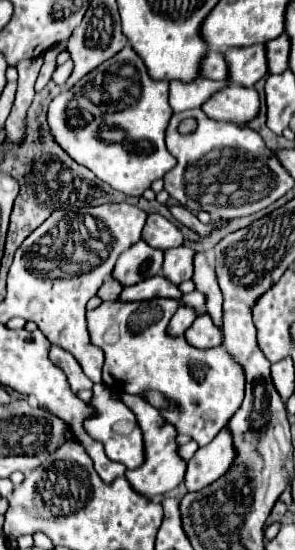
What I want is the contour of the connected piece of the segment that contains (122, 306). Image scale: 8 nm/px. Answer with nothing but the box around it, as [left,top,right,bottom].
[87,298,245,446]

